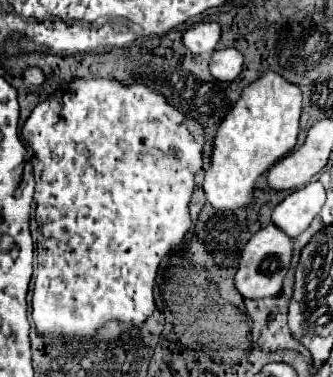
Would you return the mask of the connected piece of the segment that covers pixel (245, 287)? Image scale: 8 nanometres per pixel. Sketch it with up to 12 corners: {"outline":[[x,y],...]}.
{"outline":[[263,227],[233,277],[245,299],[281,291],[293,239]]}

